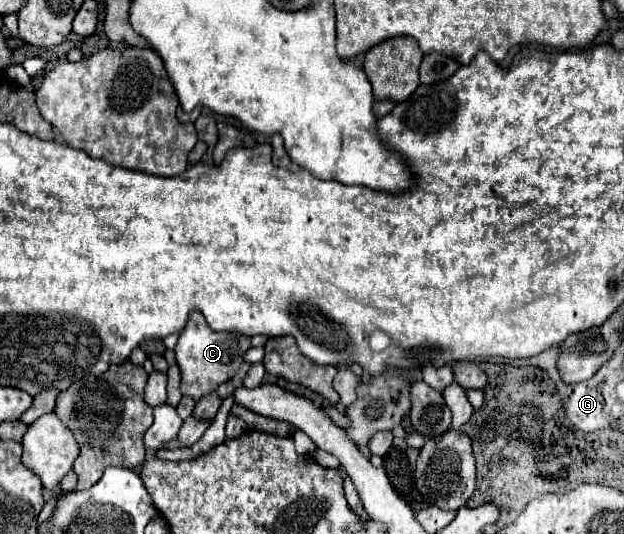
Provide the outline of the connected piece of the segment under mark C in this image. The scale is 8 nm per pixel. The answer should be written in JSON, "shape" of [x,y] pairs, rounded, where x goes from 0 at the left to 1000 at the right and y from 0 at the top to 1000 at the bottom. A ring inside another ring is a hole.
{"shape":[[[306,584],[300,614],[293,625],[287,625],[287,637],[280,648],[284,685],[290,693],[293,742],[306,742],[309,749],[322,749],[325,742],[345,734],[351,719],[373,708],[373,700],[389,682],[389,667],[399,652],[402,652],[399,633],[383,633],[383,625],[370,625],[370,622],[341,622],[332,610],[325,588]]]}

